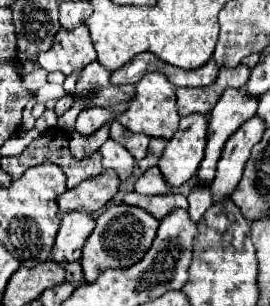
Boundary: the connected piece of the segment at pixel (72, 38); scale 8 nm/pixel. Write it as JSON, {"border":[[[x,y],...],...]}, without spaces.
{"border":[[[78,27],[76,31],[60,29],[54,47],[38,55],[38,63],[46,71],[62,71],[64,75],[72,75],[92,61],[96,61],[96,51],[86,27]]]}

